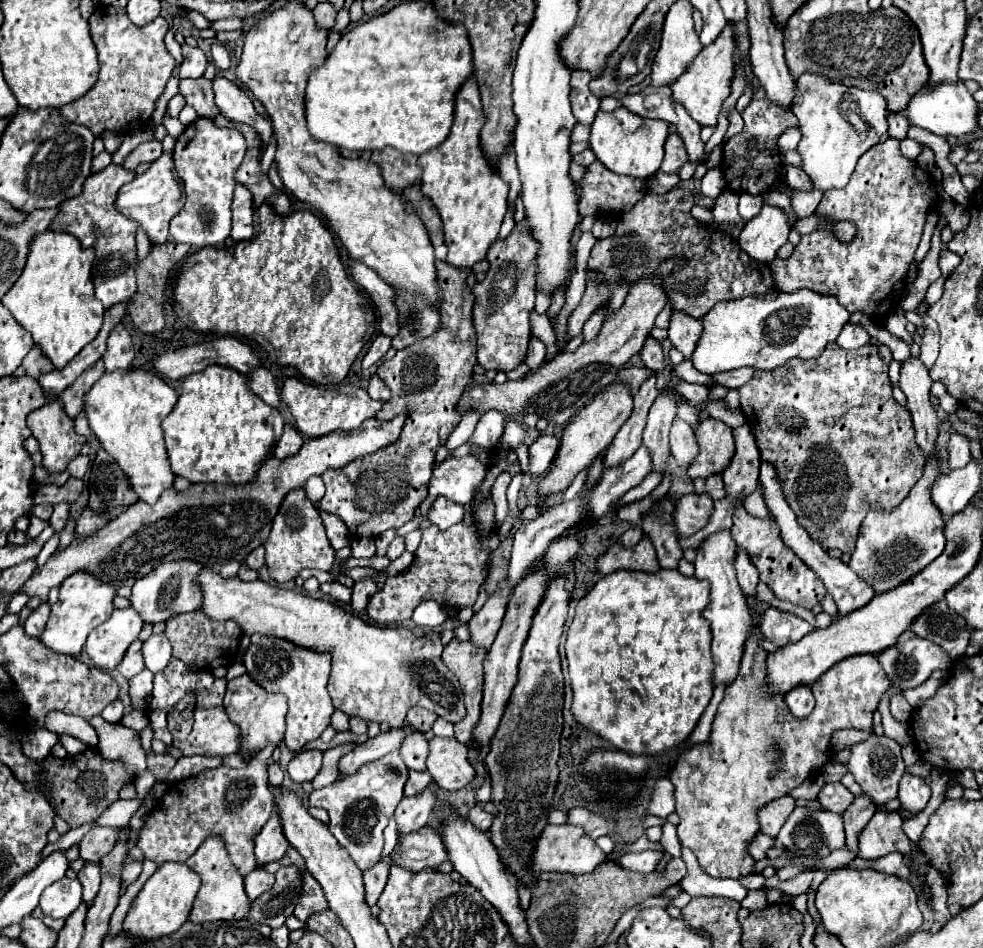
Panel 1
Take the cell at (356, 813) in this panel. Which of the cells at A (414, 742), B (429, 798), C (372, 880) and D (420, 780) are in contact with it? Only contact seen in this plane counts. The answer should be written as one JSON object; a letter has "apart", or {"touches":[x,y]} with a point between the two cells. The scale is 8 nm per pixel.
{"A":{"touches":[403,761]},"B":{"touches":[396,806]},"C":{"touches":[372,866]},"D":{"touches":[405,783]}}

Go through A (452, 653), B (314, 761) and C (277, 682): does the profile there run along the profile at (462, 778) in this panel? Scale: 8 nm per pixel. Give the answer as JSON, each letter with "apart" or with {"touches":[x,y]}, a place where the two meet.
{"A":{"touches":[460,742]},"B":"apart","C":"apart"}

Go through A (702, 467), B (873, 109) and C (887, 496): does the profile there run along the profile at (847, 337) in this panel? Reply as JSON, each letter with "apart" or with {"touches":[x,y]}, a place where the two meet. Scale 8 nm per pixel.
{"A":"apart","B":"apart","C":{"touches":[850,350]}}

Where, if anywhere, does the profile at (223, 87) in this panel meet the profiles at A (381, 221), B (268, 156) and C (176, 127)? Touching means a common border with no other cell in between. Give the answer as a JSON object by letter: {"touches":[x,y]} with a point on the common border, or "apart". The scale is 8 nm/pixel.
{"A":{"touches":[244,88]},"B":{"touches":[268,143]},"C":"apart"}

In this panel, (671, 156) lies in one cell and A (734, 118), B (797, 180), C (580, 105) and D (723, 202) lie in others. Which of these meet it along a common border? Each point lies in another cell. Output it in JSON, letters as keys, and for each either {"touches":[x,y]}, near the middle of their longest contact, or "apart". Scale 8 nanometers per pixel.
{"A":"apart","B":"apart","C":"apart","D":"apart"}

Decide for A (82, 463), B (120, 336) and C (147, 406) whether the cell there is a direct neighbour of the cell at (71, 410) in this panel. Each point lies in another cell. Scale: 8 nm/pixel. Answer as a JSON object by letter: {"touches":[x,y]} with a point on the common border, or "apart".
{"A":"apart","B":{"touches":[102,365]},"C":{"touches":[91,389]}}

